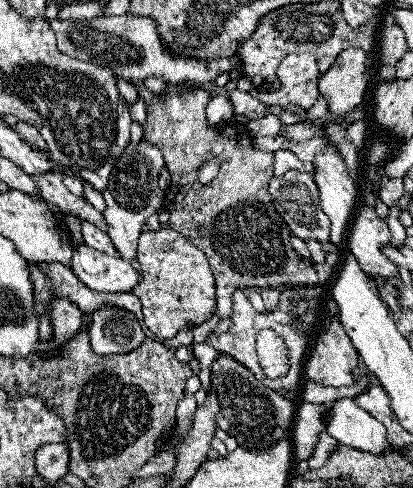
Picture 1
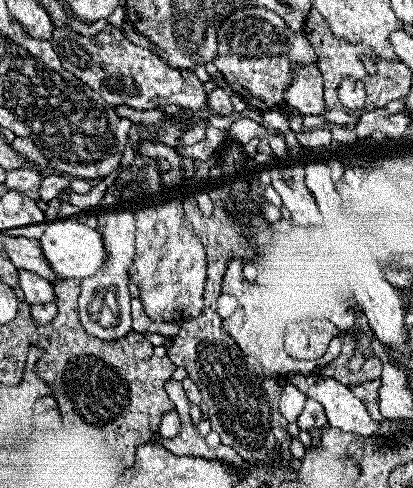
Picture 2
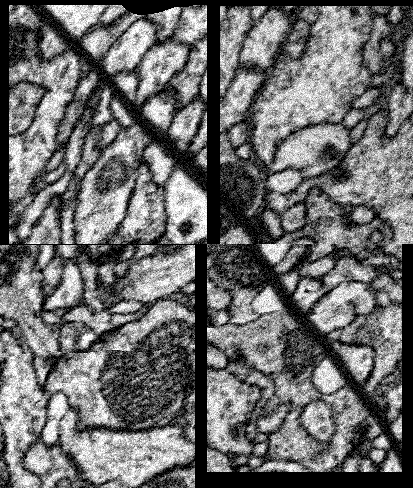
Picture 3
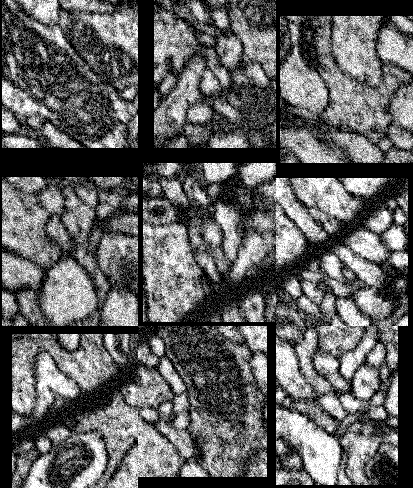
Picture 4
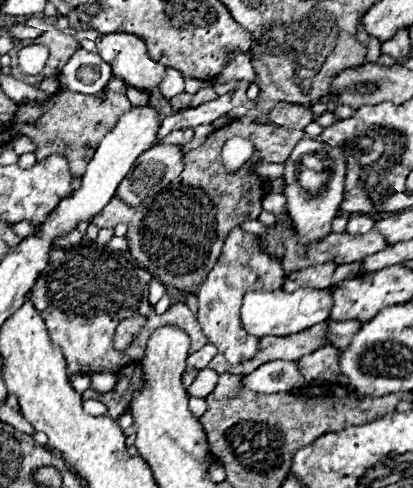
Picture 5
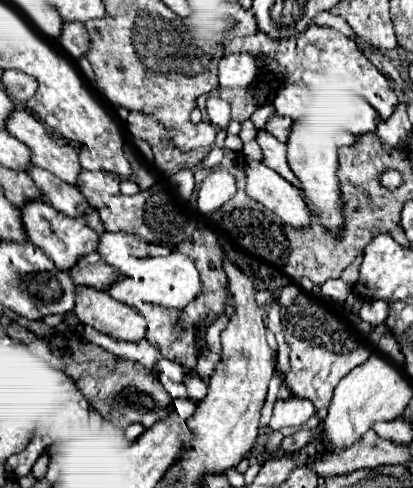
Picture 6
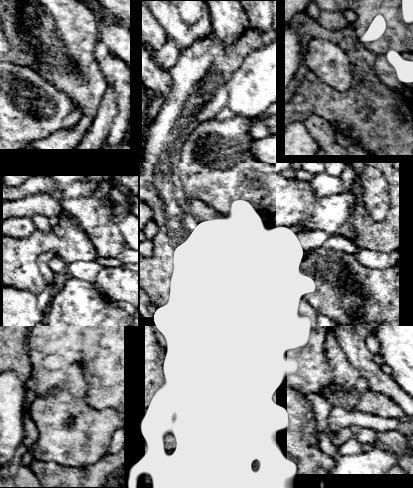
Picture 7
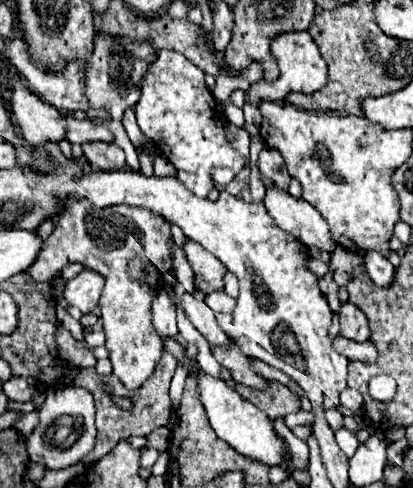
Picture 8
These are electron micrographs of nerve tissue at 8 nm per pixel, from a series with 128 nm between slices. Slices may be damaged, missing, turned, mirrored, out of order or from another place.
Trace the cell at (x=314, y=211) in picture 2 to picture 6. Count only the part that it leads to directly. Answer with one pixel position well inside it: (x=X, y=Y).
(x=267, y=187)

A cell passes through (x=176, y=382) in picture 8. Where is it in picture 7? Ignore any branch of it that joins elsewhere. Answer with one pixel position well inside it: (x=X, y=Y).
(x=370, y=258)

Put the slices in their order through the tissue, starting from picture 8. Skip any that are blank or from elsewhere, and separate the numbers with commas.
8, 7, 4, 2, 1, 5, 6, 3

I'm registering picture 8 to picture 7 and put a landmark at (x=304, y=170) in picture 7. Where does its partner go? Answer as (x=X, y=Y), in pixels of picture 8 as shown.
(x=103, y=323)

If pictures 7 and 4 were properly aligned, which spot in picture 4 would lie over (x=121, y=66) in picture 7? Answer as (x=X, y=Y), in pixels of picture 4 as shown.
(x=63, y=142)

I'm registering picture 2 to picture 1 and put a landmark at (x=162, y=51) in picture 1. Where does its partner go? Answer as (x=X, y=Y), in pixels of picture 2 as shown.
(x=152, y=80)

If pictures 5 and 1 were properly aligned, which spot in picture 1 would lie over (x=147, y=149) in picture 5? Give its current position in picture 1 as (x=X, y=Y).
(x=307, y=167)

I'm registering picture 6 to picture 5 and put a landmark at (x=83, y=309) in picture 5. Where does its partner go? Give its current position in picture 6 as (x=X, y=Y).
(x=333, y=336)

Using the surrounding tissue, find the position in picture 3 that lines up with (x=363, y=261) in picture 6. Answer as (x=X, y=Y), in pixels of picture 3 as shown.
(x=234, y=375)

